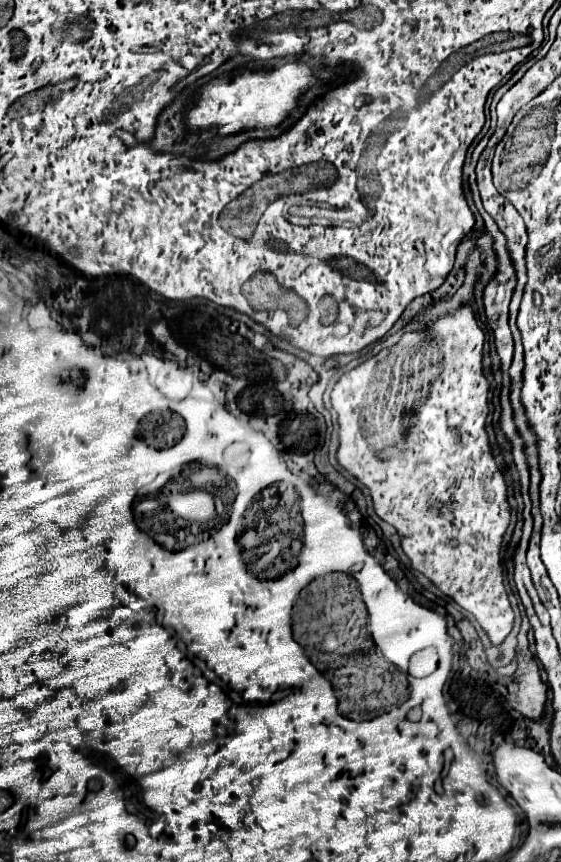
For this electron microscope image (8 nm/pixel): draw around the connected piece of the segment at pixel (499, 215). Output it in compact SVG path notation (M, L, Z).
M483 155L479 159L479 165L477 165L477 185L479 185L479 191L481 191L481 199L483 199L483 207L487 209L487 213L497 221L499 229L507 235L507 245L509 245L509 251L511 251L511 257L513 257L513 263L515 263L515 269L517 269L517 287L515 287L515 293L513 293L513 301L511 301L511 315L509 315L509 325L515 333L515 337L521 339L521 333L515 325L517 321L517 309L521 305L521 297L523 297L523 291L525 291L525 285L527 285L527 265L525 265L525 245L527 245L527 229L525 229L525 223L521 219L521 215L517 213L517 209L495 189L493 181L491 181L491 165L489 165L489 159Z

